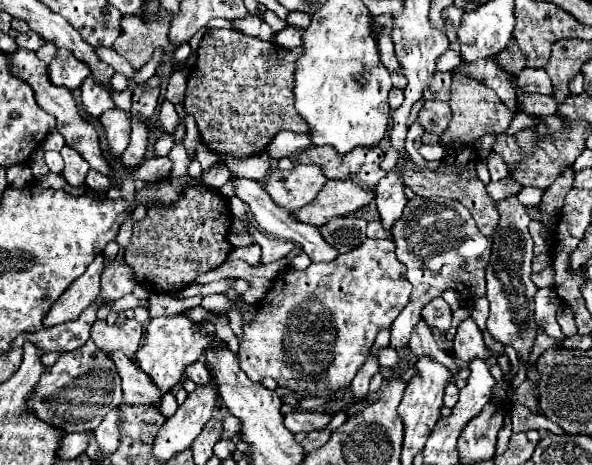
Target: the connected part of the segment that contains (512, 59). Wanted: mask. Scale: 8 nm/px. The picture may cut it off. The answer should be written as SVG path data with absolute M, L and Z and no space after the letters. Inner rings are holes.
M512 39L512 43L508 45L508 49L504 49L500 55L496 55L496 61L502 69L506 69L508 73L512 73L514 77L518 75L520 69L524 69L524 57L522 53L518 51L517 41Z

